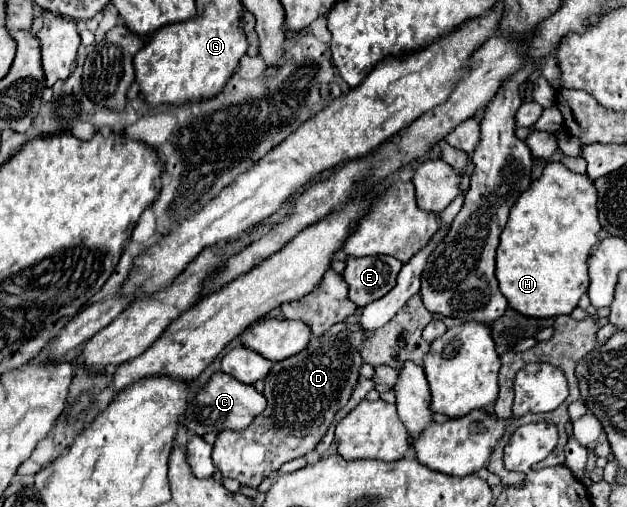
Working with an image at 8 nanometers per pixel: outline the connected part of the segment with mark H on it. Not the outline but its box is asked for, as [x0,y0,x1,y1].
[497,163,601,317]

